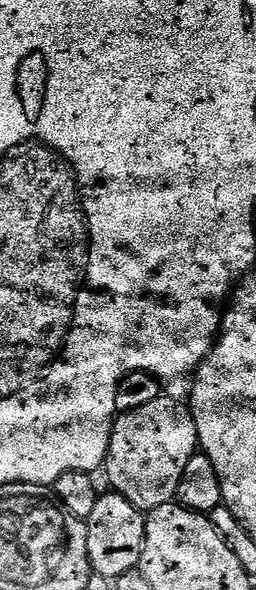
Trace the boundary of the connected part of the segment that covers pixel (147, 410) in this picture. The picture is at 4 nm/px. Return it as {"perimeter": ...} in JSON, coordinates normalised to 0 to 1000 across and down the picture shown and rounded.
{"perimeter":[[[633,668],[543,695],[469,700],[426,736],[426,769],[402,800],[426,805],[438,832],[578,871],[621,858],[680,853],[730,783],[773,771],[762,708],[734,683]]]}

